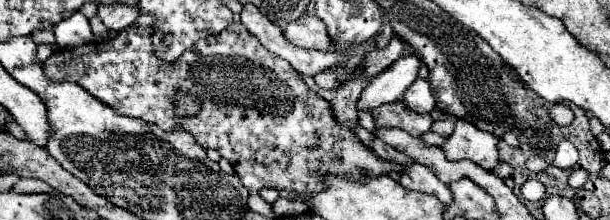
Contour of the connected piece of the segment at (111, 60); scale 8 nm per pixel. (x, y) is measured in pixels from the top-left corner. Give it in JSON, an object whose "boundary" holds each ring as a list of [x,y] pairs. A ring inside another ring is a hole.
{"boundary":[[[242,24],[230,26],[230,40],[232,42],[198,42],[176,62],[162,62],[152,48],[152,28],[130,26],[112,40],[96,40],[78,48],[56,50],[44,62],[44,70],[52,80],[68,78],[80,84],[118,114],[142,118],[162,130],[172,130],[174,126],[184,128],[202,148],[218,150],[220,156],[232,164],[248,192],[260,192],[262,188],[274,188],[278,192],[318,192],[324,188],[316,178],[318,174],[350,174],[358,178],[358,174],[378,176],[392,170],[402,172],[400,164],[380,160],[372,154],[346,124],[338,122],[332,104],[312,92],[286,60],[270,54]],[[176,92],[194,94],[194,98],[202,102],[202,110],[190,118],[178,118],[178,114],[174,114]]]}

